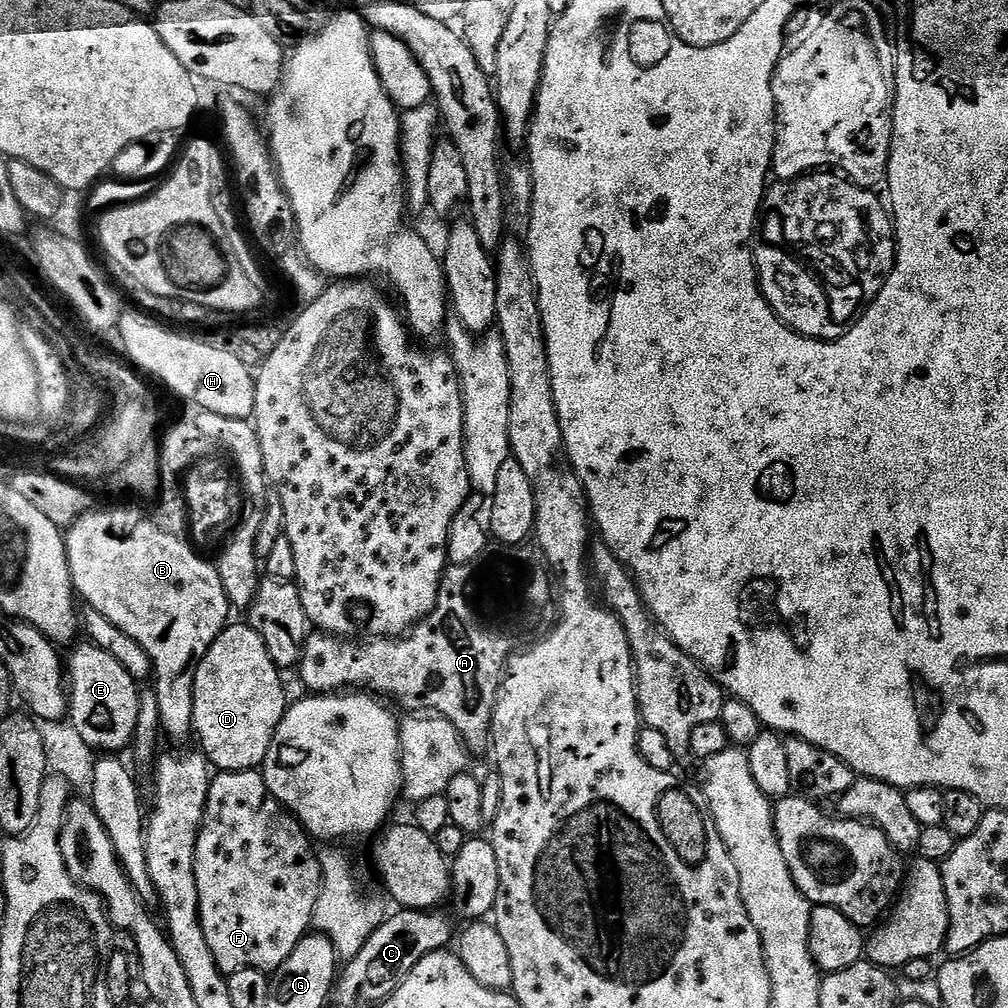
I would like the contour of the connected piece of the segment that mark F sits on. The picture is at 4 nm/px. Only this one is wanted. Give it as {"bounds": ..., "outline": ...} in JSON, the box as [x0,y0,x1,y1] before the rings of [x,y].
{"bounds":[194,771,320,974],"outline":[[[217,771],[212,776],[212,785],[204,807],[204,825],[200,828],[194,850],[194,882],[198,882],[198,914],[202,922],[202,930],[206,934],[206,942],[210,946],[210,954],[214,954],[214,962],[218,962],[218,966],[225,974],[247,968],[269,974],[275,973],[276,969],[282,966],[282,962],[286,962],[286,958],[290,958],[290,953],[294,950],[294,946],[298,946],[301,938],[309,935],[312,928],[314,906],[318,902],[320,893],[320,857],[317,849],[315,847],[312,849],[312,847],[314,847],[313,841],[300,825],[300,821],[268,789],[268,781],[263,771]]]}

